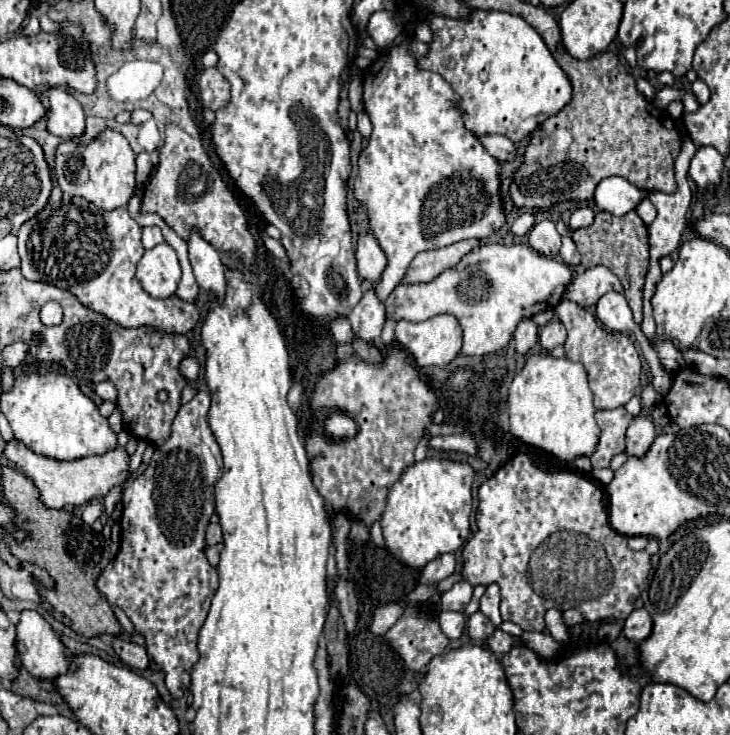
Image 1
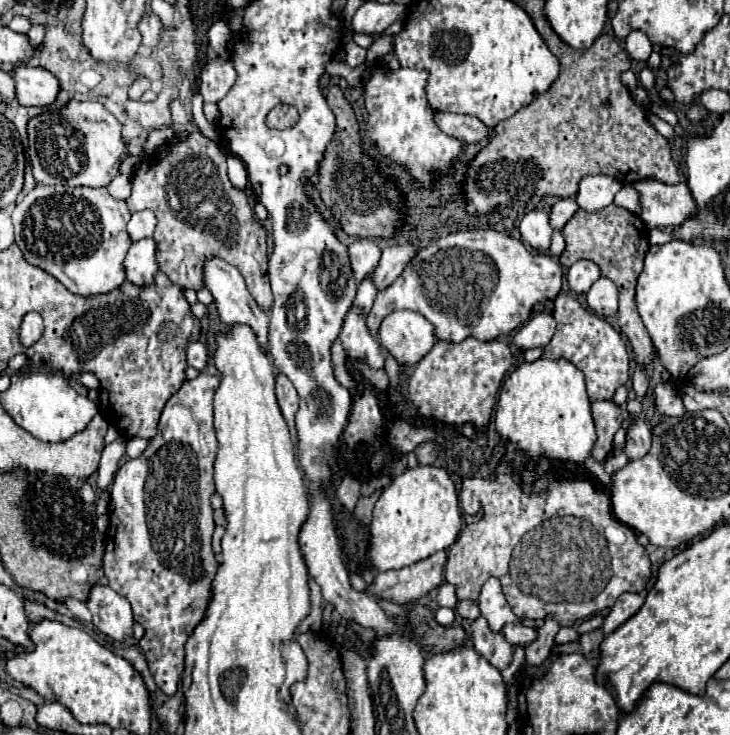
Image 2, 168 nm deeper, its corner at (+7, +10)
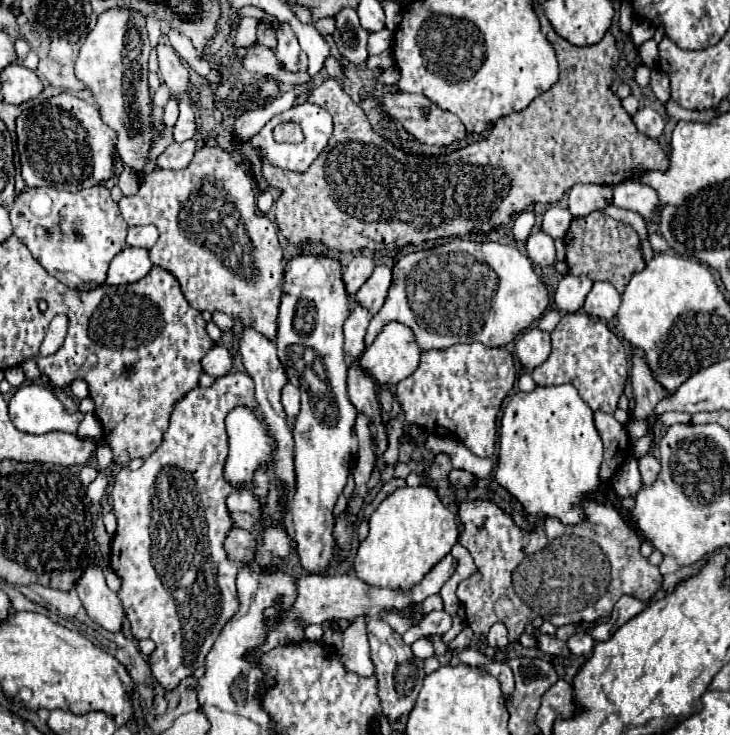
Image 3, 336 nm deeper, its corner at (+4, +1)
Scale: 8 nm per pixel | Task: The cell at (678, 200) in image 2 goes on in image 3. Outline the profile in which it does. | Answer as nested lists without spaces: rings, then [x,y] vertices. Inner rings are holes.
[[[627,179],[613,187],[611,203],[621,209],[631,209],[631,211],[639,213],[643,219],[655,219],[659,201],[655,197],[655,191],[649,185],[639,185],[639,183]]]

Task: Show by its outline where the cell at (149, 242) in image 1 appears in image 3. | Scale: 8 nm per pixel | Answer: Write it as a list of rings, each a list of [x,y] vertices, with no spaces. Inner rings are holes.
[[[139,225],[139,227],[129,227],[127,233],[127,245],[129,247],[143,247],[143,249],[151,249],[157,243],[157,229],[155,225]]]

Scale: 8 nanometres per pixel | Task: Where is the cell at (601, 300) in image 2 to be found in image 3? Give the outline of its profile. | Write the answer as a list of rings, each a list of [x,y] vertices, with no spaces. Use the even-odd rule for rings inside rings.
[[[597,281],[593,283],[593,289],[585,299],[583,311],[591,317],[609,321],[615,317],[619,305],[621,305],[621,295],[617,293],[617,289],[609,281]]]

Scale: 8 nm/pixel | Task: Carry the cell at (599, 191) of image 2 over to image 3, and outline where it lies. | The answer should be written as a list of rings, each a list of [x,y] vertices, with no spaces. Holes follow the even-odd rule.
[[[575,185],[569,191],[569,199],[567,199],[567,209],[571,211],[573,217],[583,217],[589,215],[593,211],[603,209],[605,205],[611,203],[611,185]]]

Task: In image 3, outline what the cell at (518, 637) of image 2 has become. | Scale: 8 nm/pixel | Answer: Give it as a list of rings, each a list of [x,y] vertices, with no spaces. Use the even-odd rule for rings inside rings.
[[[535,631],[535,637],[537,637],[537,641],[539,641],[539,649],[541,649],[541,651],[545,651],[545,653],[549,653],[549,655],[563,655],[563,657],[571,655],[567,643],[561,641],[559,637],[555,637],[555,635],[541,635],[539,631]]]

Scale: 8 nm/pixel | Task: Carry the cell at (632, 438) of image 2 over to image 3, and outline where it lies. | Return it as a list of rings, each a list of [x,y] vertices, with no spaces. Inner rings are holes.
[[[645,455],[643,459],[639,459],[639,471],[643,475],[643,485],[649,487],[655,483],[655,479],[661,471],[661,463],[653,455]]]

